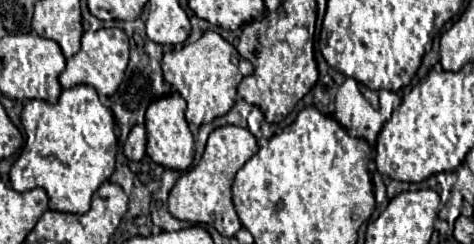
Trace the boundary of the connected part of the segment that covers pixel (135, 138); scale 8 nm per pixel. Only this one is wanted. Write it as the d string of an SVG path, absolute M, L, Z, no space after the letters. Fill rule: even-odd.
M135 126L125 142L125 156L127 160L139 162L145 156L145 128Z

